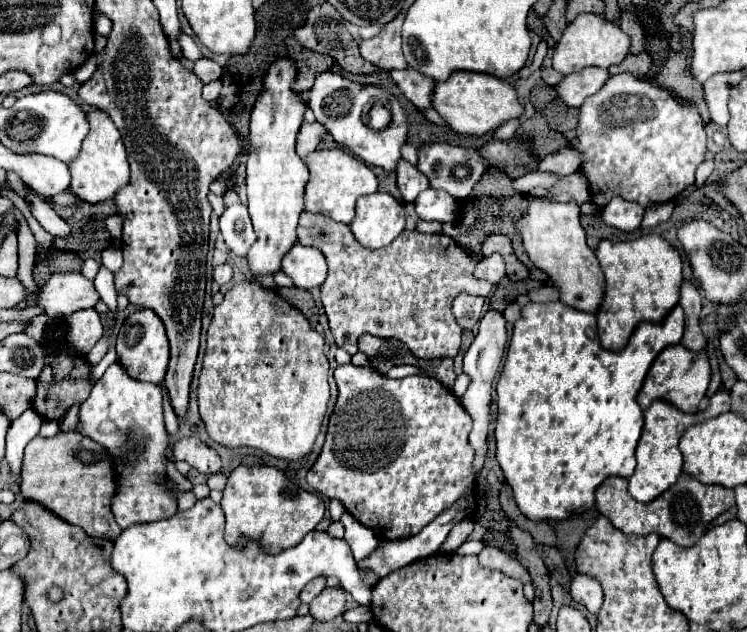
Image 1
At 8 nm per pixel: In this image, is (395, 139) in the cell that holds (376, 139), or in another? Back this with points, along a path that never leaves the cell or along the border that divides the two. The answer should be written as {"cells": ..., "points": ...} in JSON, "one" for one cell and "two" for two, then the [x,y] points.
{"cells":"one","points":[[382,150]]}

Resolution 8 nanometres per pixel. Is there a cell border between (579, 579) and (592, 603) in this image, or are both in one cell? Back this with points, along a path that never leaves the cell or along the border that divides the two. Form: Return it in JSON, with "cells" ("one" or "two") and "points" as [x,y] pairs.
{"cells":"one","points":[[588,600]]}

